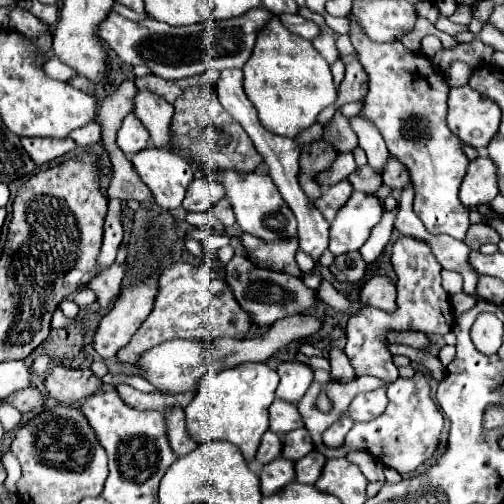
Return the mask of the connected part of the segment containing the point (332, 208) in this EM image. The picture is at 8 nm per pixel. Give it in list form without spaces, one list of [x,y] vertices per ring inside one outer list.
[[[344,179],[344,181],[340,181],[340,183],[328,187],[328,189],[322,193],[322,197],[318,197],[314,203],[316,203],[316,207],[320,209],[320,213],[322,213],[328,221],[334,221],[336,213],[344,207],[344,203],[350,199],[350,195],[352,195],[352,185]]]

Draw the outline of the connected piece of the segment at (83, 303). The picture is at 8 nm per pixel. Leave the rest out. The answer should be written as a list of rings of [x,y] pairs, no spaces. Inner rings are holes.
[[[86,287],[86,289],[82,289],[80,293],[76,293],[74,295],[74,303],[78,305],[78,307],[88,307],[88,305],[92,305],[96,301],[96,295]]]

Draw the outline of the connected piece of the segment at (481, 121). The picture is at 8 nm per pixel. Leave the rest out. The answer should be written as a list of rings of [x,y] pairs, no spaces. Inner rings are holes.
[[[468,85],[450,89],[448,127],[466,145],[488,147],[500,125],[500,107]]]

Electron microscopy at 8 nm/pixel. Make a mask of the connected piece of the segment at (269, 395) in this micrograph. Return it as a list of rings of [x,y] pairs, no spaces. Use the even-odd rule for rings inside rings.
[[[242,363],[218,373],[206,373],[198,385],[196,395],[186,407],[186,431],[198,445],[208,441],[234,443],[246,461],[252,461],[262,435],[268,431],[268,407],[274,401],[278,387],[278,373],[266,363]]]

